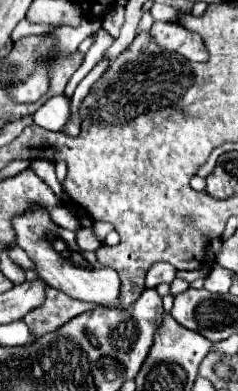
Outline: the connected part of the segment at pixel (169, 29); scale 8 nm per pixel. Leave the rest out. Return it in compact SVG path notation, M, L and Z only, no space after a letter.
M155 22L151 26L149 36L153 38L153 42L157 42L157 46L163 46L161 50L181 54L191 62L207 62L209 58L203 40L195 32L183 28L181 24Z

